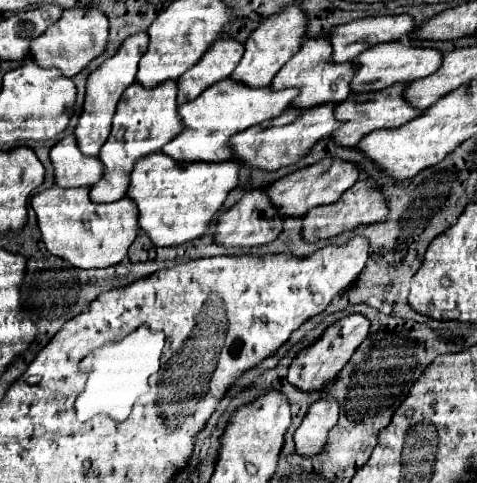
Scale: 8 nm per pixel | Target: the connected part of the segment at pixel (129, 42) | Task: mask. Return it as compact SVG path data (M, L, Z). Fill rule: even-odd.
M147 32L133 34L133 36L129 36L129 38L121 44L121 48L117 50L115 56L107 58L95 72L89 74L83 114L81 114L79 124L77 124L77 128L75 128L77 146L79 146L79 150L81 150L85 156L99 156L99 150L101 150L101 146L105 144L105 138L109 136L111 120L113 120L115 110L117 110L117 102L119 102L121 94L125 92L125 88L135 82L137 64L139 64L139 58L145 54L147 46L149 46L149 34L147 34Z

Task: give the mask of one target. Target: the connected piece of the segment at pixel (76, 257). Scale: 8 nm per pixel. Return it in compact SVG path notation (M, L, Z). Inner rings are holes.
M53 186L53 188L37 192L31 200L31 206L37 214L37 224L43 234L43 242L53 256L67 260L75 268L109 268L109 266L119 264L127 256L129 246L135 242L135 238L139 234L139 222L137 222L139 210L137 210L137 204L129 196L121 198L113 204L95 204L89 198L89 190L91 188L85 188L85 186L83 188Z

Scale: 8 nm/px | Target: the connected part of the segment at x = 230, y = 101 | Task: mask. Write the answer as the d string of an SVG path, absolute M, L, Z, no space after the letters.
M225 78L225 80L209 86L209 90L205 90L205 94L201 94L201 98L187 102L185 106L179 106L179 116L185 122L185 132L181 132L181 136L177 136L169 144L165 144L163 152L169 154L171 158L181 158L183 162L233 160L235 152L229 146L229 140L235 134L247 130L249 126L255 126L265 120L281 116L291 106L291 102L297 94L299 94L299 90L293 90L293 88L285 88L285 90L273 90L271 86L249 88L243 82Z

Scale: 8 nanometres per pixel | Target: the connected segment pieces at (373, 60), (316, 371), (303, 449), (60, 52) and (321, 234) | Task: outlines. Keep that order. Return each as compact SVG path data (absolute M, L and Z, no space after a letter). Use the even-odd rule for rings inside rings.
M391 42L385 46L373 46L373 50L365 50L365 54L361 54L361 58L355 58L353 62L359 64L359 72L351 82L351 90L371 92L371 90L383 90L385 86L391 86L395 82L413 82L429 74L435 74L443 64L443 54L435 48L403 46L403 42Z
M351 314L351 316L337 320L321 334L321 338L317 342L303 348L293 358L287 380L305 392L321 390L329 380L333 380L339 374L339 370L345 366L345 362L351 358L351 354L357 350L357 346L367 338L367 334L369 334L369 320L363 314Z
M321 398L311 404L301 426L295 430L295 446L299 454L317 454L327 438L327 432L337 424L339 404L335 398Z
M71 8L63 10L63 18L61 22L57 22L57 26L49 28L45 34L41 34L41 38L35 38L31 42L31 54L39 66L59 68L65 74L65 78L73 78L93 58L105 52L107 38L109 38L109 20L103 12L95 8Z
M365 178L355 182L349 190L345 190L341 194L341 198L333 204L327 206L317 206L313 210L309 210L303 216L303 238L307 242L315 242L317 238L329 238L329 236L337 236L345 230L351 230L359 224L371 224L371 222L381 222L385 220L389 214L385 196L383 196L383 188L377 186L377 182L373 178Z

